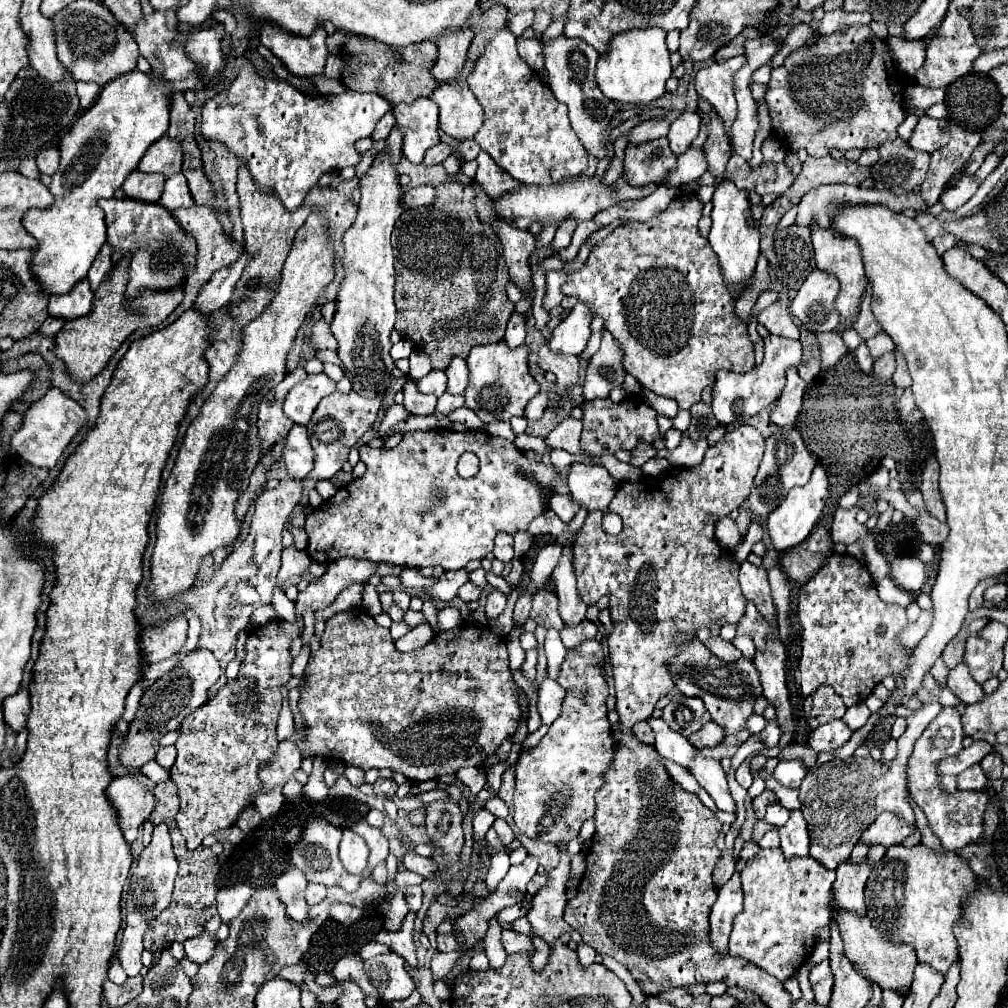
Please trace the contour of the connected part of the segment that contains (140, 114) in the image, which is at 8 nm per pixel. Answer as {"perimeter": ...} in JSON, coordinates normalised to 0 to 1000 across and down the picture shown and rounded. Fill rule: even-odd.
{"perimeter":[[[132,69],[132,71],[126,71],[126,73],[110,79],[100,89],[96,101],[74,119],[74,123],[70,125],[70,129],[63,135],[63,139],[59,143],[59,151],[61,151],[59,169],[51,175],[51,183],[49,183],[49,190],[53,192],[55,200],[49,206],[31,206],[23,214],[25,228],[37,238],[37,244],[33,246],[35,256],[31,260],[31,272],[35,272],[35,280],[39,280],[39,284],[43,284],[43,288],[47,288],[47,294],[66,292],[76,280],[80,280],[86,274],[94,254],[98,252],[100,244],[104,242],[104,218],[102,218],[104,212],[96,204],[96,198],[112,196],[112,190],[116,187],[120,187],[124,177],[136,167],[144,149],[166,131],[170,95],[184,93],[186,89],[195,91],[195,89],[205,87],[205,83],[207,81],[203,81],[203,77],[197,73],[197,69],[193,69],[184,79],[164,81],[164,83],[158,83],[148,73]]]}

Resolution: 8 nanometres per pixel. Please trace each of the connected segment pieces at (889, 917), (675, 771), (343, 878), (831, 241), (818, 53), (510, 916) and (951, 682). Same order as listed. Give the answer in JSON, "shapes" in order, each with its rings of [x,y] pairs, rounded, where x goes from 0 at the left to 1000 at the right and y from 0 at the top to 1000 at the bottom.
{"shapes":[[[[890,837],[880,841],[878,849],[866,859],[866,865],[860,873],[860,879],[858,879],[860,909],[864,911],[864,915],[868,915],[872,923],[880,925],[882,933],[906,937],[912,954],[918,954],[928,962],[932,962],[934,966],[938,966],[941,958],[949,952],[949,933],[945,927],[945,917],[953,907],[951,897],[955,893],[955,887],[965,883],[967,875],[969,871],[961,861],[961,855],[945,843],[930,845],[918,837],[910,837],[906,841]]],[[[656,751],[658,754],[658,758],[662,762],[664,768],[668,774],[674,777],[679,784],[683,786],[688,786],[693,790],[693,793],[699,800],[701,800],[707,806],[712,805],[709,797],[707,796],[706,792],[703,788],[693,779],[693,777],[689,774],[689,772],[682,766],[678,761],[666,756],[666,754],[662,754],[661,752]]],[[[311,813],[303,819],[303,825],[301,825],[299,833],[291,839],[289,855],[293,859],[297,859],[297,863],[301,863],[301,867],[307,875],[322,877],[324,881],[336,879],[342,885],[352,885],[358,877],[358,869],[346,867],[340,861],[340,857],[336,855],[336,835],[338,835],[338,821],[328,819],[324,813]]],[[[805,224],[805,238],[807,238],[807,246],[809,246],[811,266],[826,272],[834,282],[834,288],[828,296],[828,308],[832,310],[832,323],[838,323],[840,317],[850,315],[854,294],[860,286],[860,274],[858,274],[858,266],[856,266],[856,260],[854,260],[854,248],[844,236],[834,236],[824,226],[814,228],[811,224]]],[[[844,26],[840,32],[813,36],[803,48],[793,48],[783,54],[777,65],[769,67],[759,93],[769,135],[787,151],[799,147],[803,155],[820,155],[822,149],[842,147],[872,147],[876,141],[890,135],[890,125],[898,119],[896,111],[896,81],[886,63],[884,52],[862,26]]],[[[511,897],[511,899],[499,901],[497,905],[493,905],[491,911],[493,911],[493,915],[499,919],[499,917],[507,917],[507,915],[511,915],[513,911],[517,911],[517,909],[521,909],[521,907],[523,907],[523,903],[519,901],[519,897]]],[[[953,657],[951,661],[947,661],[947,663],[941,667],[939,683],[941,683],[951,694],[955,694],[957,698],[971,696],[971,694],[977,690],[977,687],[973,685],[973,681],[963,673],[963,669],[961,669],[957,657]]]]}

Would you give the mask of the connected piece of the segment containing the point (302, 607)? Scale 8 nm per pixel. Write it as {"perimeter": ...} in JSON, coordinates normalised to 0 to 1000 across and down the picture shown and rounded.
{"perimeter":[[[336,554],[336,556],[328,558],[328,560],[324,560],[324,567],[322,567],[316,575],[311,575],[303,585],[297,587],[295,595],[293,596],[295,610],[300,612],[301,607],[303,607],[305,603],[316,605],[316,603],[326,601],[326,599],[334,593],[334,589],[336,589],[338,585],[342,585],[344,581],[348,581],[348,579],[352,579],[352,577],[360,577],[360,579],[362,579],[362,577],[366,575],[366,571],[372,569],[372,562],[374,562],[372,558],[354,556],[354,554]]]}

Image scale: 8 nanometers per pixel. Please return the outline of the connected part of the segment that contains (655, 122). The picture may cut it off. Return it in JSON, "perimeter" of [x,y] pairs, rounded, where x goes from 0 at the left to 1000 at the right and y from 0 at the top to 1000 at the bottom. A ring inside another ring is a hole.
{"perimeter":[[[666,115],[664,117],[648,117],[642,121],[636,121],[630,125],[624,133],[624,143],[638,143],[656,135],[662,135],[662,129],[666,125]]]}

